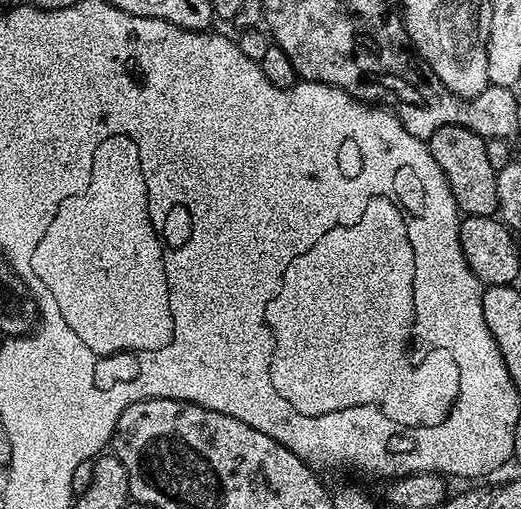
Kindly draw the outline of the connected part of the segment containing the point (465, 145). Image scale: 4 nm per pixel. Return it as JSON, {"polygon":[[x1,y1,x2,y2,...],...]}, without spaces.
{"polygon":[[445,121,439,129,426,140,430,157,438,161,438,169,454,193,456,207,464,215,496,215,498,211,498,181,496,170,486,154,486,139,479,130,463,127]]}

